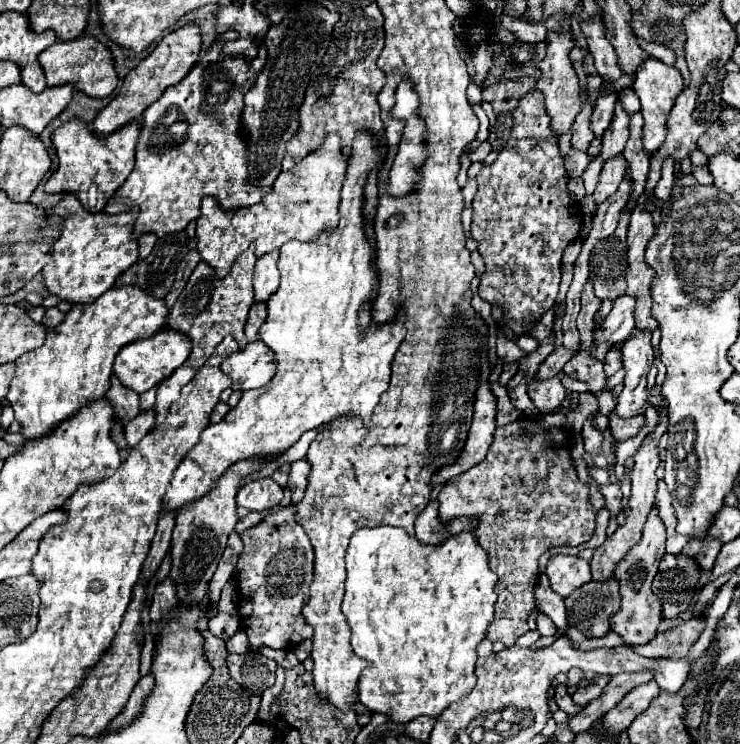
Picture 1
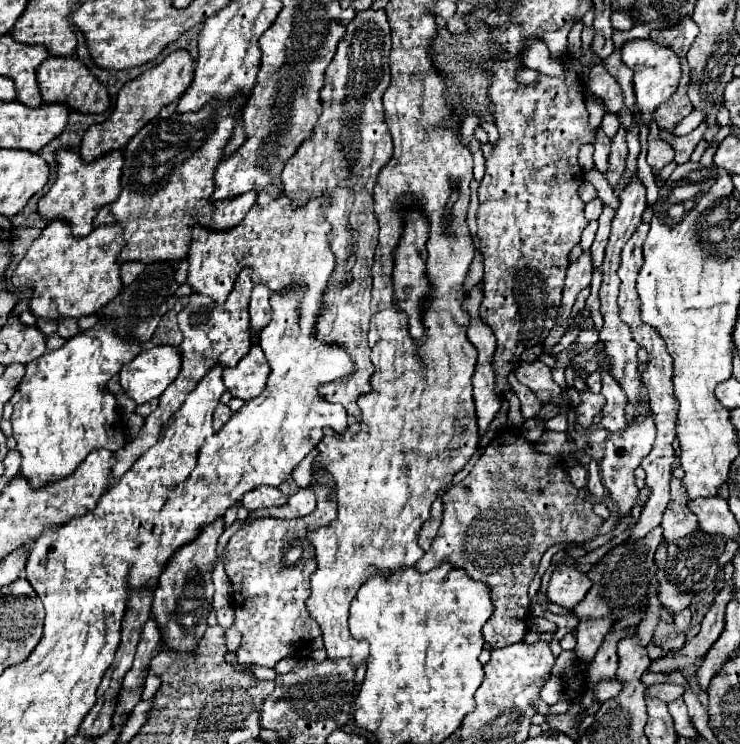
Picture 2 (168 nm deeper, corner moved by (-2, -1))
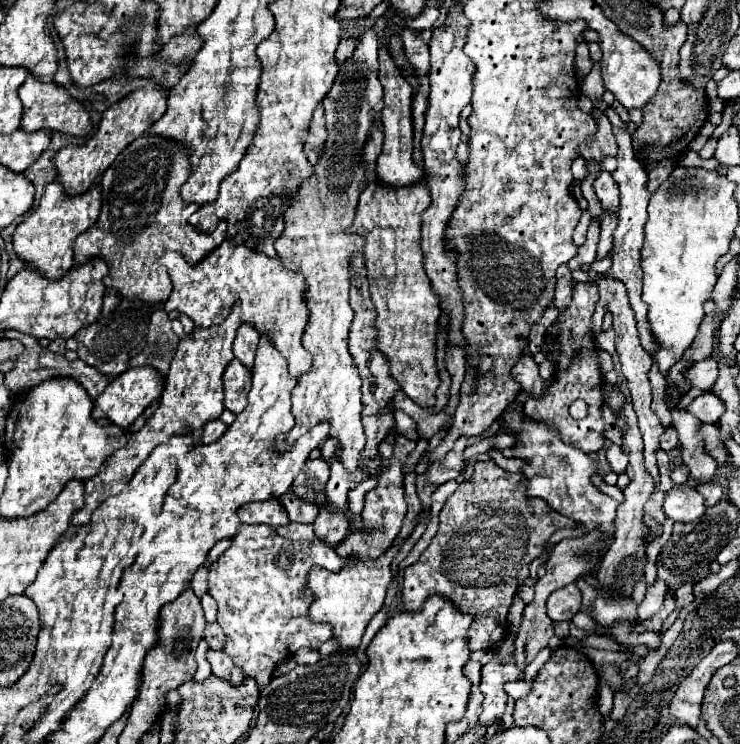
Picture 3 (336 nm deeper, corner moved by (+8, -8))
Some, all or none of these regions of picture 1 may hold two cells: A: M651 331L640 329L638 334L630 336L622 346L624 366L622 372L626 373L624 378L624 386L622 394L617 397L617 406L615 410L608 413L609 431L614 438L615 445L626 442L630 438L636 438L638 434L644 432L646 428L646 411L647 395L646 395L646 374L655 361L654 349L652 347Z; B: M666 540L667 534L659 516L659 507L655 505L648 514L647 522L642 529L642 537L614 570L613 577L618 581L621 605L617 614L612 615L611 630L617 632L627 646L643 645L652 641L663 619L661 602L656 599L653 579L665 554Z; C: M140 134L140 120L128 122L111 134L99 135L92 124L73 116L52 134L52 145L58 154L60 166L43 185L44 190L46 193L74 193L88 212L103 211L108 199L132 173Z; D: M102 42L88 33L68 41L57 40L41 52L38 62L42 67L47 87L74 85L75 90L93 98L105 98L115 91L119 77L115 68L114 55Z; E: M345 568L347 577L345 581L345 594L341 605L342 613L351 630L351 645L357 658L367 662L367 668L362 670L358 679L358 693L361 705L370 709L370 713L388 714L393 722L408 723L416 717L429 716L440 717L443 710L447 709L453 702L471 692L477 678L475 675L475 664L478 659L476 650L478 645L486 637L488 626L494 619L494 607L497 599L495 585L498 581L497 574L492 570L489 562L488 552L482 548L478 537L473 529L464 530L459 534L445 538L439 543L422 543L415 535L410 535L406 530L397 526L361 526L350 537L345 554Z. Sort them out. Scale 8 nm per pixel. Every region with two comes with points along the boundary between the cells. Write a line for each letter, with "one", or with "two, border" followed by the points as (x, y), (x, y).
A: two, border (616, 409), (615, 411), (623, 417), (643, 413)
B: one
C: one
D: one
E: one

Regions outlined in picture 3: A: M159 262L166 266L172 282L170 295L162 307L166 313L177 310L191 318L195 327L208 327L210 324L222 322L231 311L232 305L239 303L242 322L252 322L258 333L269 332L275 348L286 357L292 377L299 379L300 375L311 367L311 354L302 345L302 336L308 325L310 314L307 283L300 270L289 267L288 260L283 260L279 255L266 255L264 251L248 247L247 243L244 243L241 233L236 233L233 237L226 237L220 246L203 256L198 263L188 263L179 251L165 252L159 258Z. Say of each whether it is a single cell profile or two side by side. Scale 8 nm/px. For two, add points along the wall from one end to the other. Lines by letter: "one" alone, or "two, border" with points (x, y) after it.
A: one

